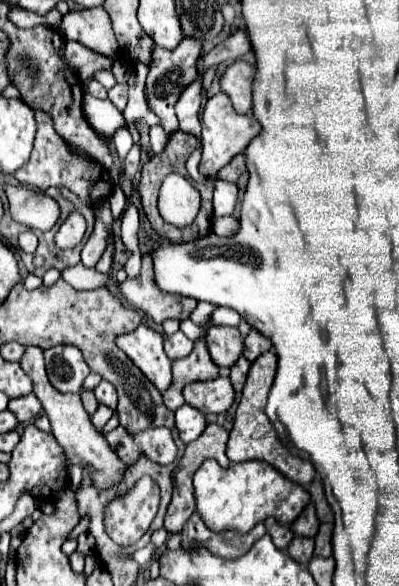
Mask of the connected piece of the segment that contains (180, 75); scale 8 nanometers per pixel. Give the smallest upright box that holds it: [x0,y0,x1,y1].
[146,39,200,135]

